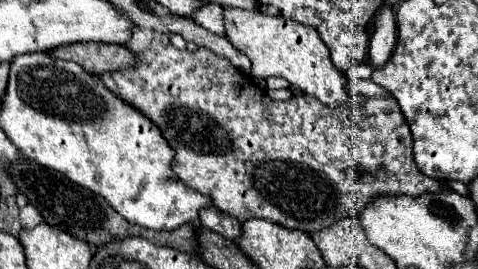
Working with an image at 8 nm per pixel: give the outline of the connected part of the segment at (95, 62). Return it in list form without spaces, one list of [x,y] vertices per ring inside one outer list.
[[[74,42],[68,46],[58,46],[48,52],[52,58],[70,60],[80,64],[90,74],[104,74],[120,68],[132,66],[132,56],[118,44],[106,42]]]

